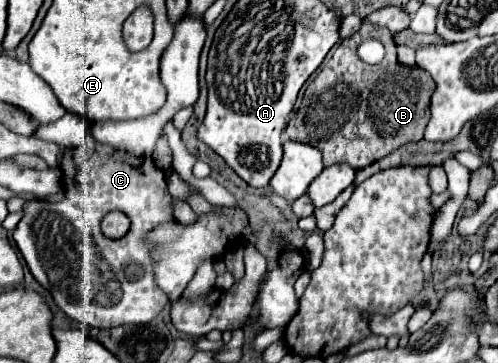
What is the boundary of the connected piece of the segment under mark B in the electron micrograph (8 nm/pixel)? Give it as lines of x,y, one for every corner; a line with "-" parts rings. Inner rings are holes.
364,23
358,33
340,43
332,59
308,85
302,107
286,127
286,137
322,149
326,165
346,161
354,169
364,169
394,149
424,137
432,93
434,81
430,73
398,63
392,33
384,27
-
366,39
378,39
386,47
382,63
366,65
358,59
356,49

